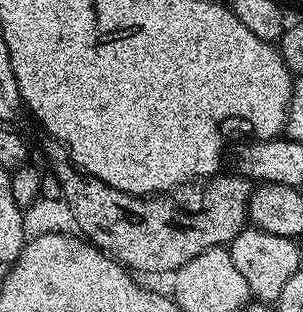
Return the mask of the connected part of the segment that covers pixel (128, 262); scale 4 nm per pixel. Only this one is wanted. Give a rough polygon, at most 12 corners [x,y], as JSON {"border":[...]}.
{"border":[[56,162],[78,231],[132,273],[174,274],[248,227],[219,174],[134,196]]}

